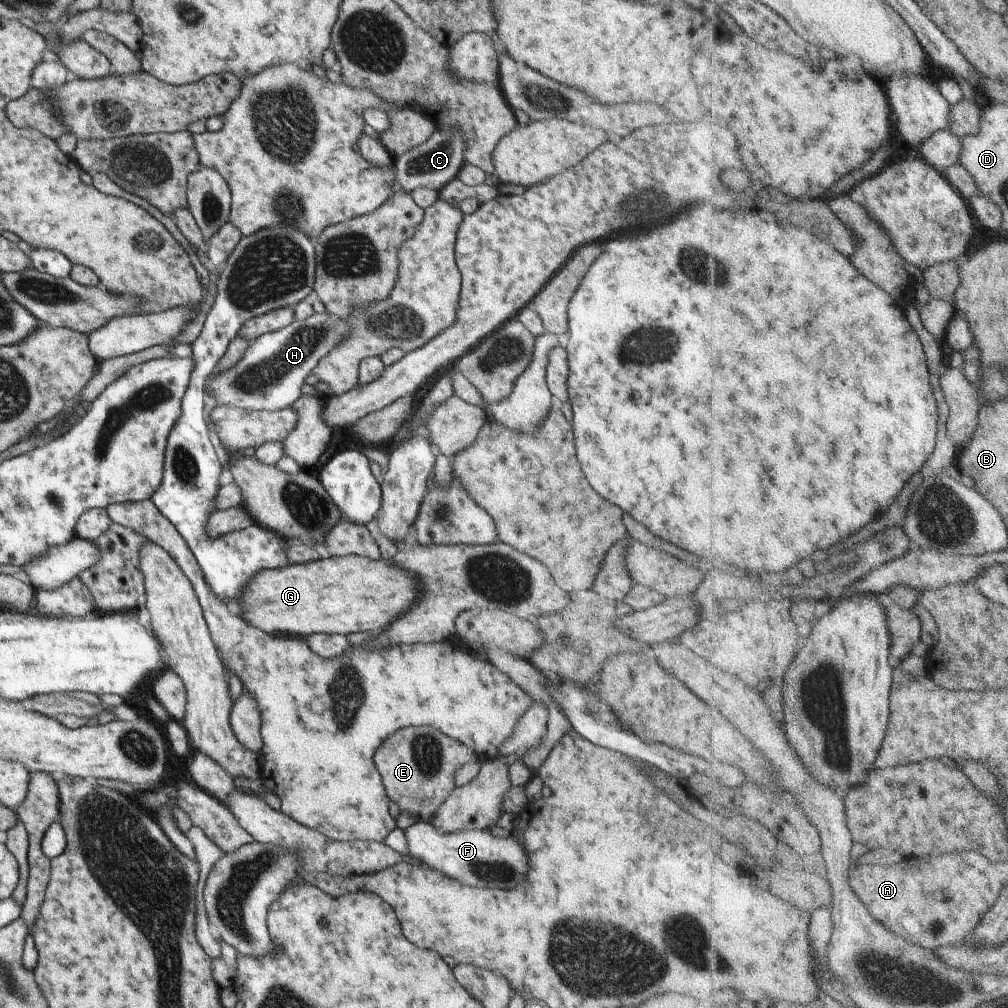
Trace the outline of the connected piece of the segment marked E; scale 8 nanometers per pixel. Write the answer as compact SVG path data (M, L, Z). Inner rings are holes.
M416 726L416 728L402 728L396 734L392 734L378 750L374 756L376 769L383 779L383 784L392 802L400 807L400 811L406 815L416 818L416 822L424 822L430 819L434 812L448 799L448 796L457 788L455 784L456 772L466 763L477 760L477 755L468 749L468 746L440 734L438 730L430 726Z

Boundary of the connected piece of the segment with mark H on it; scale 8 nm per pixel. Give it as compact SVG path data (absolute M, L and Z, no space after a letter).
M325 310L320 314L314 313L303 320L295 319L292 324L281 330L260 336L254 342L250 342L247 352L231 368L221 371L212 370L212 374L207 376L203 392L206 409L212 409L219 405L233 405L242 409L265 409L268 411L292 407L293 403L302 396L300 388L305 384L306 377L345 338L351 338L352 334L353 330L344 319Z

